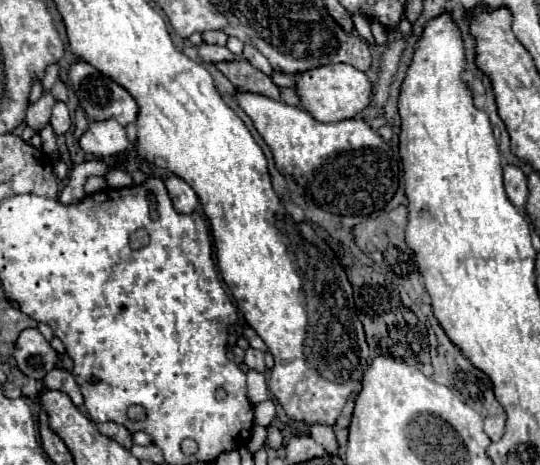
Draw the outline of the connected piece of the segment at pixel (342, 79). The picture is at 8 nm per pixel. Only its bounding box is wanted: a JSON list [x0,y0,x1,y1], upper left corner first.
[296,64,372,122]

